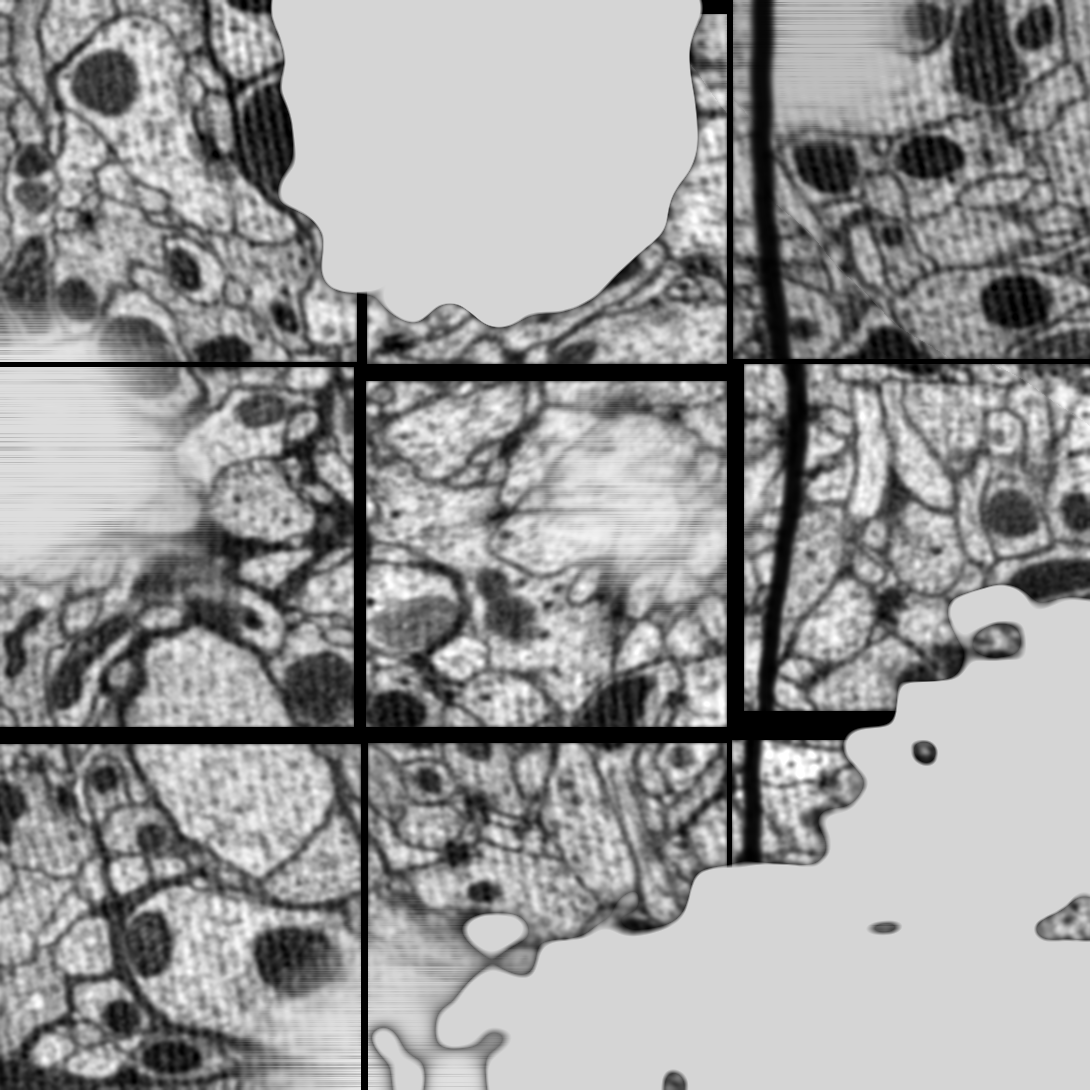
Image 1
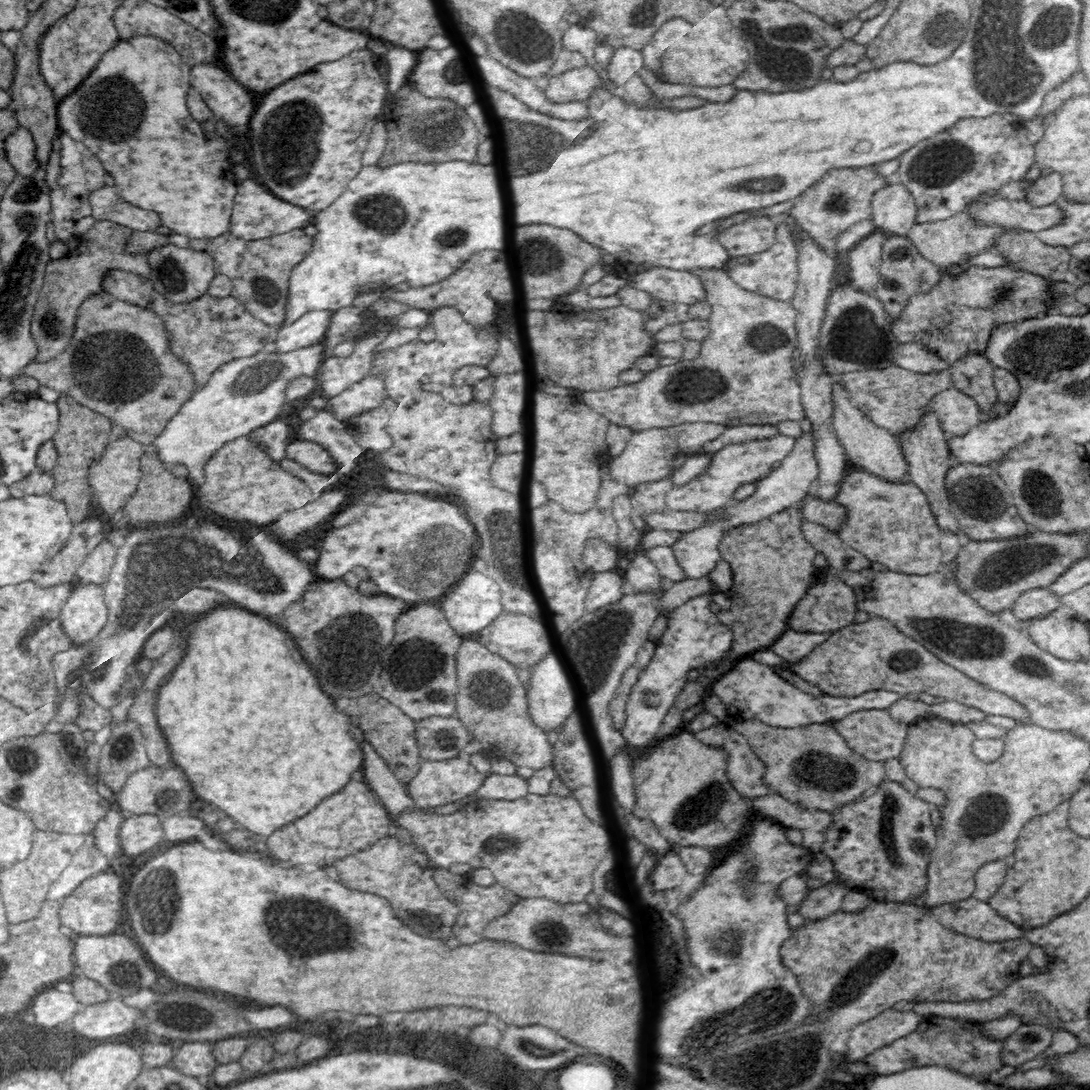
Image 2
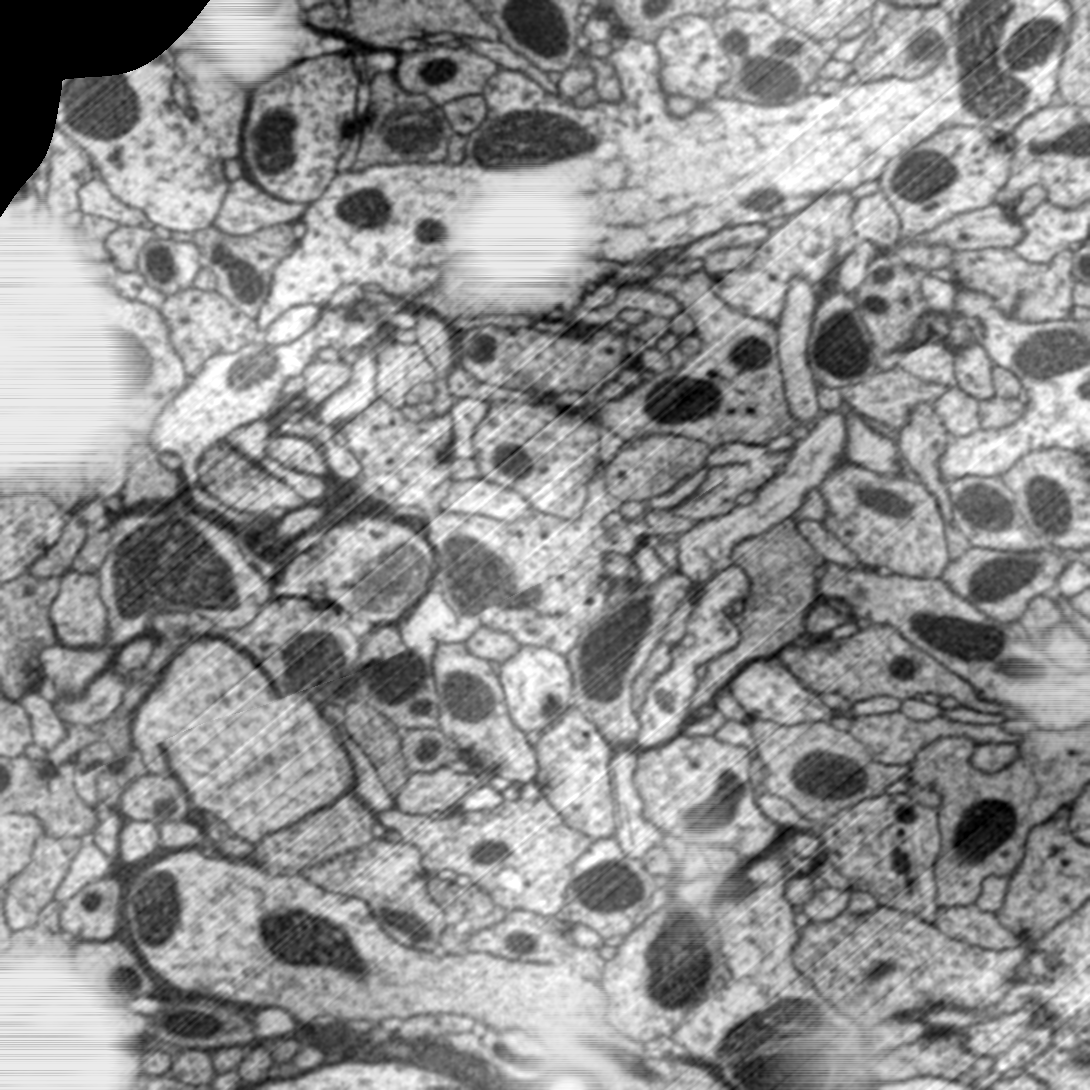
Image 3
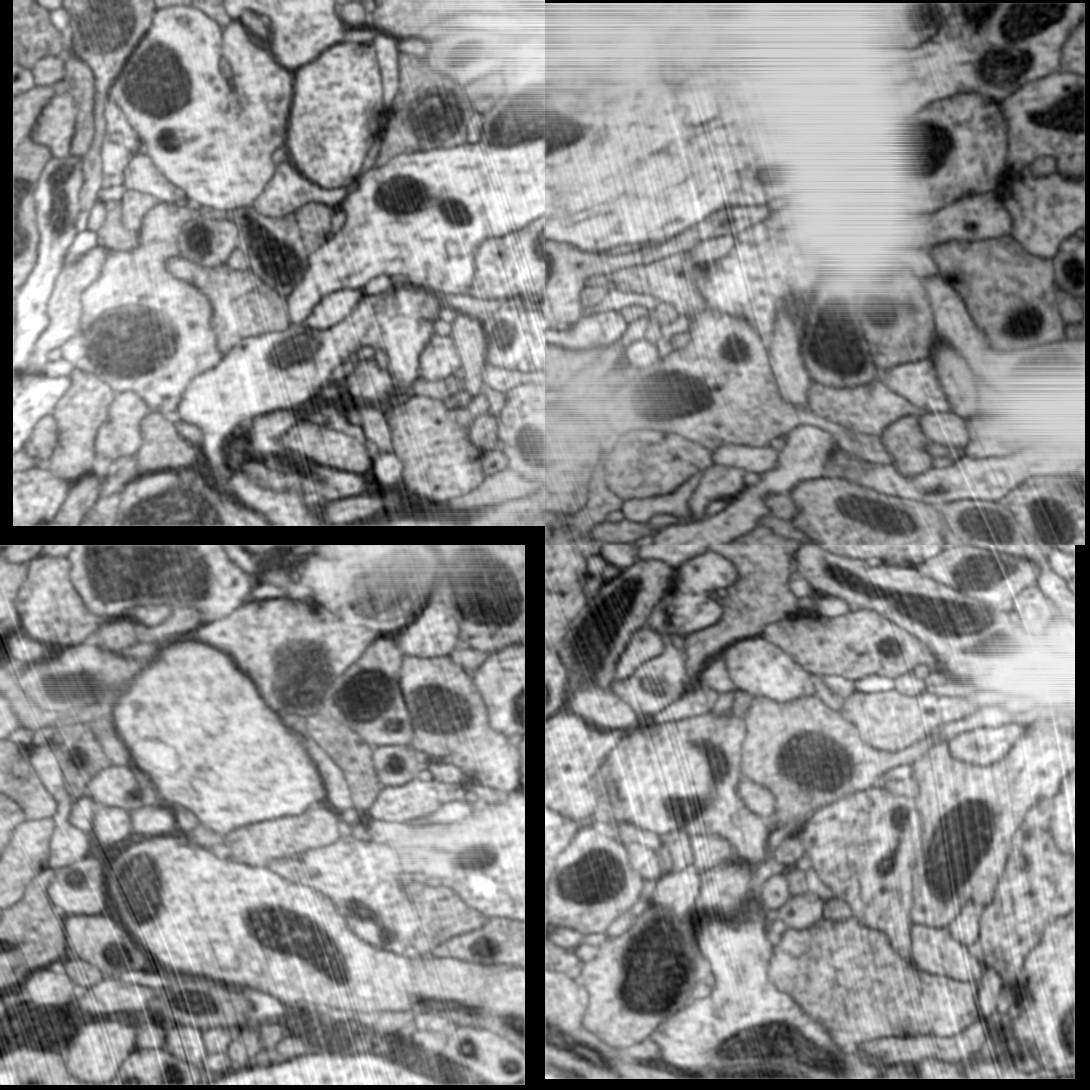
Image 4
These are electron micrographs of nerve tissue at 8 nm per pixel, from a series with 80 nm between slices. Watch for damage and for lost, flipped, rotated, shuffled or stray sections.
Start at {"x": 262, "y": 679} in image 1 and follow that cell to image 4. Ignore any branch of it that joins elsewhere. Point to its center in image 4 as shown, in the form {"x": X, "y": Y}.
{"x": 205, "y": 738}

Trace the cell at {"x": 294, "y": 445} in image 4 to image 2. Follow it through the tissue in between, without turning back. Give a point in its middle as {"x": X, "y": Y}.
{"x": 313, "y": 456}

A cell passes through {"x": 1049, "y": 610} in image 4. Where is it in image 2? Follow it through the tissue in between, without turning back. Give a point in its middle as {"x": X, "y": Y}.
{"x": 1033, "y": 603}

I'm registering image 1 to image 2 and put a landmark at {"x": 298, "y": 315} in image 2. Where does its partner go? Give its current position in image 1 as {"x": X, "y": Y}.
{"x": 308, "y": 344}

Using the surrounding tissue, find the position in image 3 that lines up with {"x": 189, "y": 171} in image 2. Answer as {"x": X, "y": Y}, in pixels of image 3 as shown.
{"x": 181, "y": 167}

